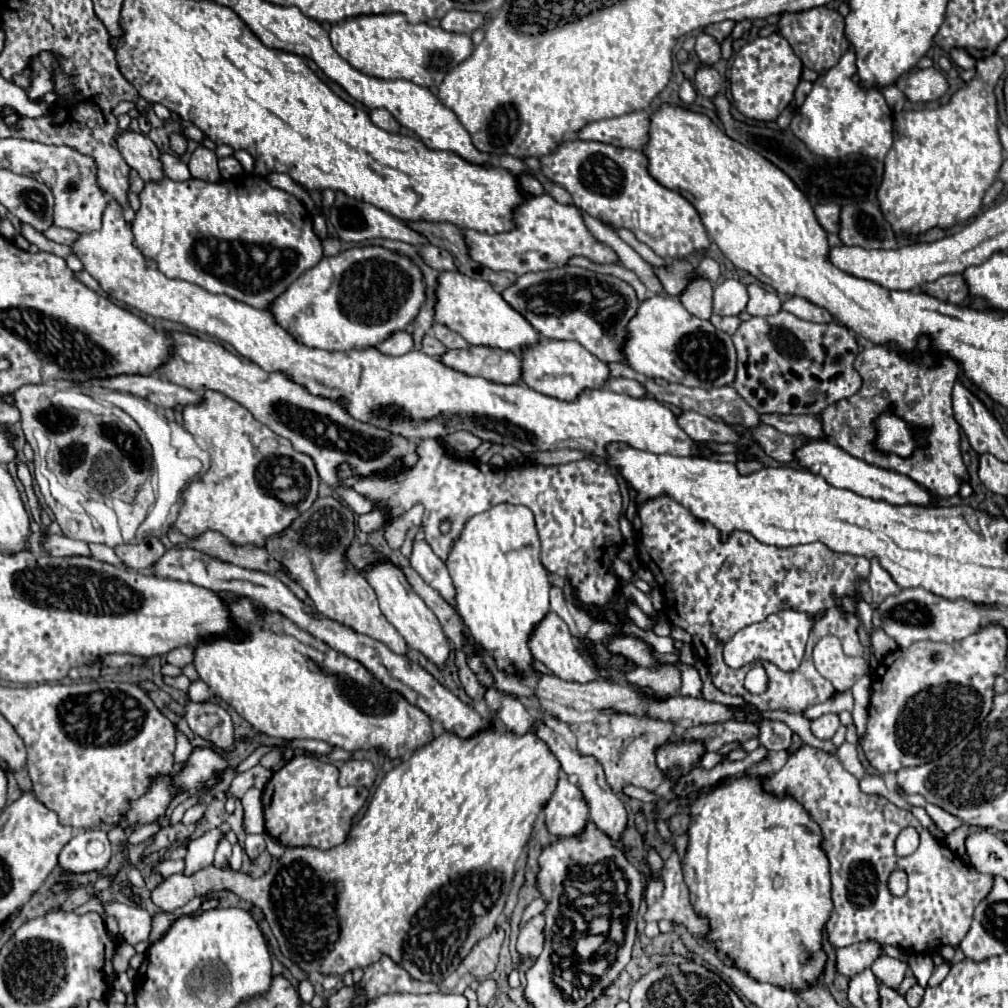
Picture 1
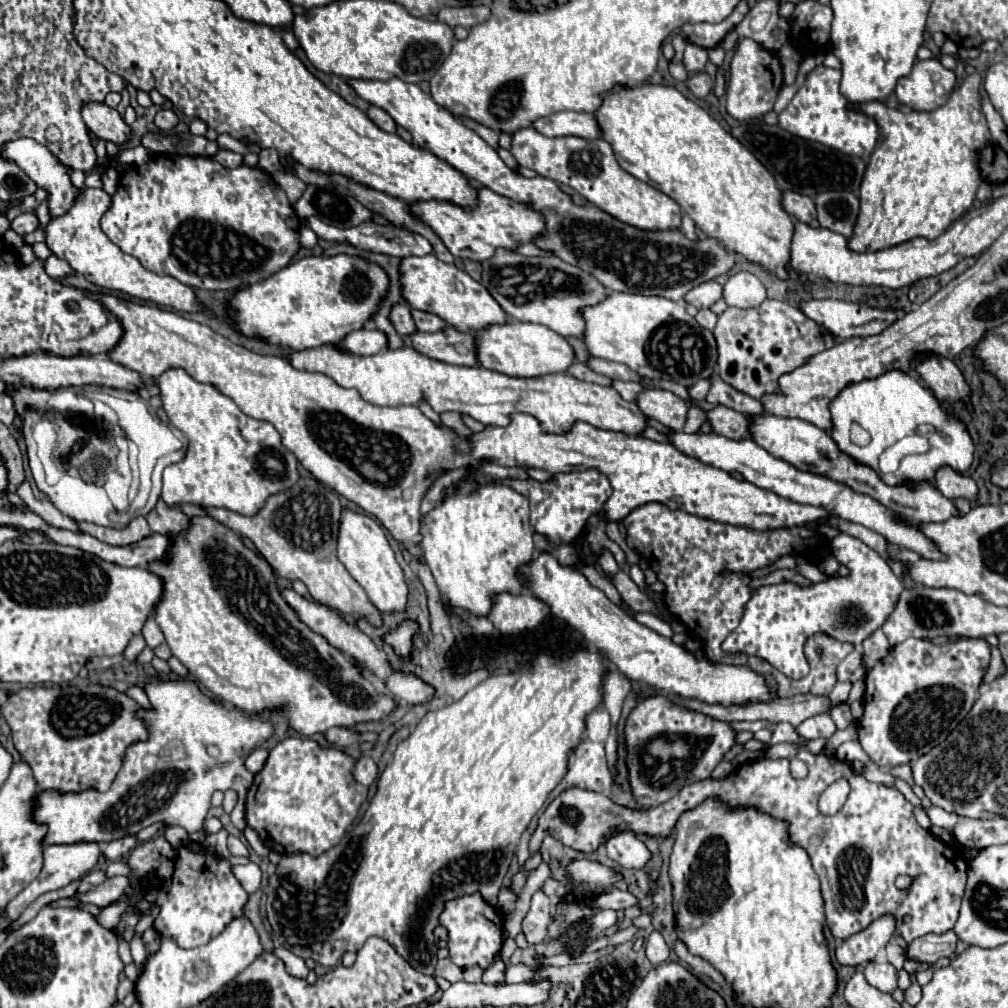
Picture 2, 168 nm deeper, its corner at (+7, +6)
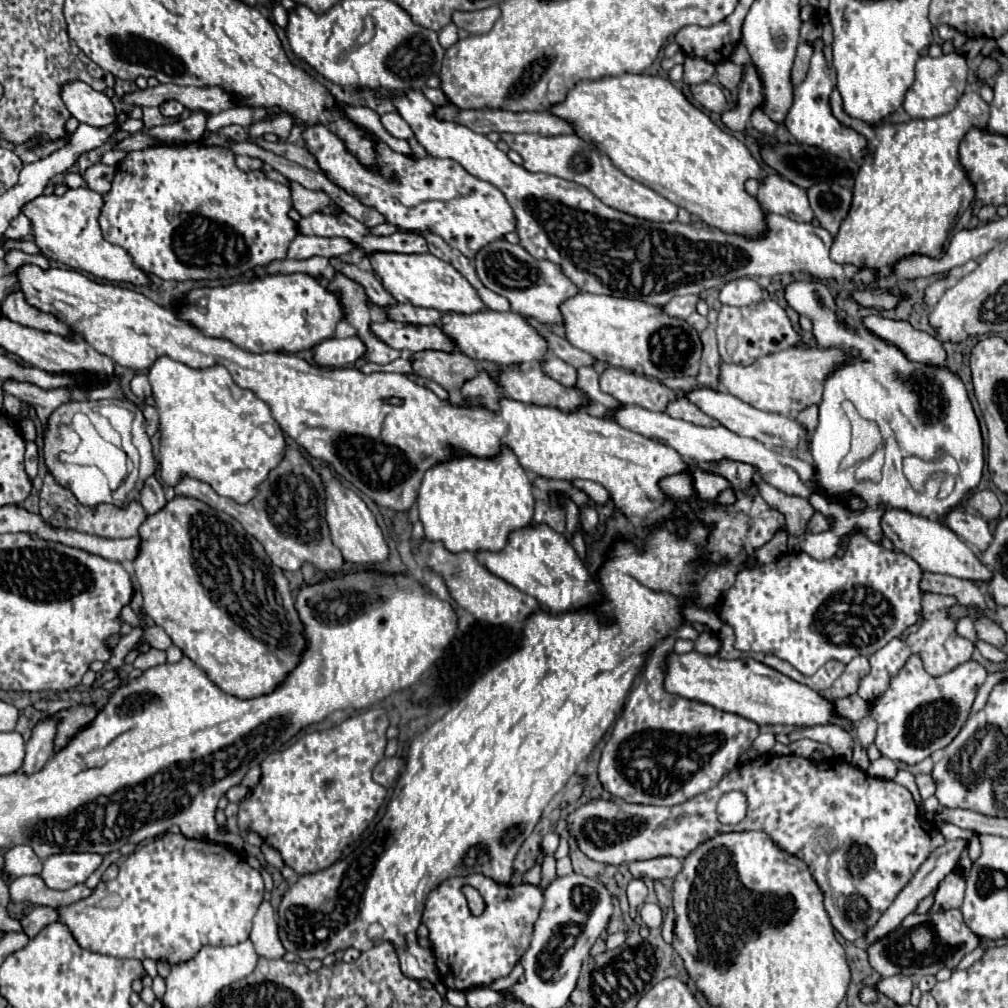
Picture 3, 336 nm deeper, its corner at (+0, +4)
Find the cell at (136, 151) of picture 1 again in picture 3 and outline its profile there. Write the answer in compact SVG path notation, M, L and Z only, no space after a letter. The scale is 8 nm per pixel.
M66 82L62 84L60 96L66 104L66 108L70 110L70 114L82 122L82 124L90 124L90 126L108 126L114 122L116 118L116 110L112 100L90 88L86 82Z

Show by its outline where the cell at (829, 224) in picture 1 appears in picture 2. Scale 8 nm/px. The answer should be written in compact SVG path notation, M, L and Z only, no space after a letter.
M783 192L783 206L799 222L809 224L811 220L815 220L815 202L809 196L797 192Z

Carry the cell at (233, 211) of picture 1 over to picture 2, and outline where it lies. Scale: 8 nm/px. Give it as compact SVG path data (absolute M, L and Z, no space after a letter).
M155 156L153 160L149 160L143 166L125 166L125 174L119 178L119 186L117 186L117 194L113 196L113 204L101 218L101 228L113 244L117 244L125 254L135 256L143 264L143 268L147 268L149 272L167 274L167 276L181 280L187 286L203 288L203 290L229 290L229 292L243 290L251 284L257 284L259 280L265 280L267 276L273 276L281 268L285 268L301 248L299 218L295 216L295 210L293 210L285 190L271 178L271 174L267 174L261 168L251 168L245 164L239 168L233 168L233 170L223 168L213 158L203 158L203 156Z

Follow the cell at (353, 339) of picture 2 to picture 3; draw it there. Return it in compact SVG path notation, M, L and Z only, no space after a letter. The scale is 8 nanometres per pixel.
M356 336L342 340L328 338L326 342L318 342L318 346L314 346L312 352L314 352L314 362L318 366L342 368L360 360L362 354L366 352L366 346Z

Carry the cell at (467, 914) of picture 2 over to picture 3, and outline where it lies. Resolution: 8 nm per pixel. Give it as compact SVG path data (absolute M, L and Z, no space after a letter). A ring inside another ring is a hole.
M470 874L470 876L448 878L446 882L442 882L442 886L436 886L426 898L422 922L426 924L426 928L430 932L428 938L432 942L432 954L436 958L440 982L446 988L466 992L466 990L472 990L472 988L488 986L488 984L496 982L498 978L508 976L512 972L512 968L520 962L522 954L530 946L532 928L534 928L534 922L540 914L540 908L542 908L542 892L540 892L538 886L532 886L532 884L510 886L510 884L498 884L492 878L486 878L484 874ZM464 884L474 886L482 894L486 906L484 906L484 912L480 916L474 916L470 912L466 896L460 892L460 886L464 886Z

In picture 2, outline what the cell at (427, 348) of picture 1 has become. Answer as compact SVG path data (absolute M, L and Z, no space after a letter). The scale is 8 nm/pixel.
M401 302L399 306L393 308L391 312L391 322L395 326L395 330L401 334L401 336L413 336L417 332L415 328L415 320L411 316L411 306Z

